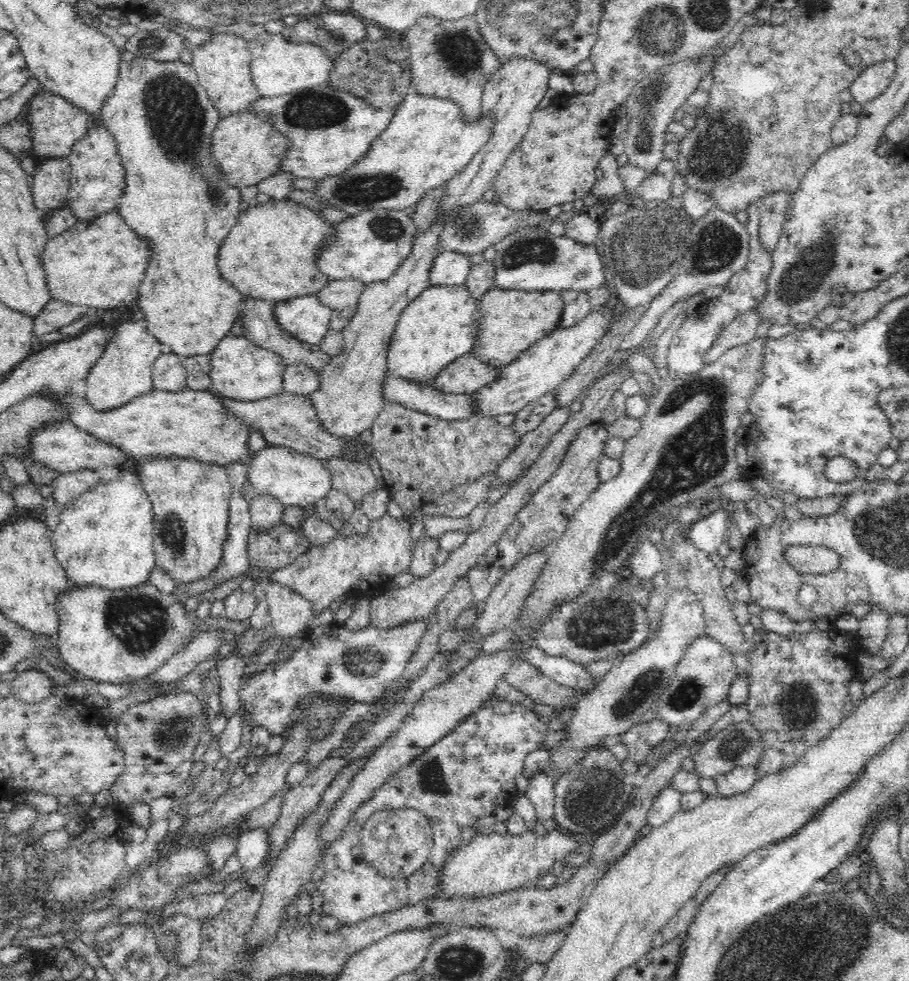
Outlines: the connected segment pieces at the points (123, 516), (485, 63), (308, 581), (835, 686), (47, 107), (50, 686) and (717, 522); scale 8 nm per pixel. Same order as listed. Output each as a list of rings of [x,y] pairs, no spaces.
[[[119,474],[115,479],[100,482],[96,487],[80,494],[60,509],[60,522],[51,532],[51,543],[56,559],[65,569],[70,583],[80,587],[100,587],[110,591],[135,588],[150,581],[155,568],[154,511],[152,501],[144,490],[140,478],[134,474]]]
[[[468,15],[460,20],[444,20],[435,16],[423,16],[409,28],[403,38],[410,47],[412,92],[456,101],[468,123],[481,117],[486,84],[503,63],[480,34],[477,18]]]
[[[388,513],[384,514],[378,520],[369,522],[368,532],[364,535],[349,534],[344,528],[330,542],[330,544],[313,545],[308,551],[289,566],[277,569],[271,572],[271,581],[282,584],[300,594],[306,600],[312,603],[313,617],[319,616],[320,612],[330,609],[332,601],[350,595],[352,598],[361,596],[372,597],[374,594],[379,595],[384,592],[384,588],[391,582],[391,576],[396,576],[409,571],[413,554],[411,548],[413,545],[411,532],[411,524],[408,518],[394,519]]]
[[[814,630],[804,635],[796,634],[793,638],[769,632],[765,634],[760,644],[754,644],[752,654],[742,661],[746,669],[749,682],[750,696],[746,702],[748,708],[748,722],[760,730],[762,735],[762,758],[760,764],[756,764],[756,772],[760,776],[768,773],[776,773],[792,764],[808,748],[812,748],[817,742],[826,738],[832,728],[838,728],[845,714],[845,708],[851,703],[848,693],[848,683],[854,678],[851,673],[850,662],[854,660],[855,644],[850,644],[847,639],[852,634],[846,634],[840,630]]]
[[[56,93],[38,94],[30,101],[28,116],[25,120],[32,127],[33,153],[35,160],[44,158],[68,158],[77,141],[83,140],[89,134],[92,126],[91,116],[80,108],[69,104],[62,96]]]
[[[30,669],[17,674],[10,686],[11,696],[34,704],[53,696],[56,685],[41,669]]]
[[[727,504],[726,507],[691,524],[687,534],[696,548],[708,555],[717,554],[720,544],[724,543],[727,538],[726,520],[730,511],[730,504]]]

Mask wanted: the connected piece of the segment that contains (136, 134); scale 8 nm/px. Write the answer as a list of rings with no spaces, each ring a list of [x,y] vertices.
[[[135,57],[131,61],[121,61],[119,80],[116,84],[114,93],[105,101],[101,111],[101,119],[103,124],[114,137],[117,143],[118,155],[123,162],[126,184],[124,186],[124,194],[120,198],[120,202],[116,207],[126,224],[136,231],[136,234],[142,239],[148,239],[148,243],[152,246],[152,254],[148,268],[146,268],[144,280],[140,284],[138,306],[144,314],[147,322],[148,332],[158,341],[161,342],[166,350],[176,354],[179,358],[192,357],[197,355],[210,356],[216,349],[216,344],[220,342],[226,335],[230,334],[236,318],[242,311],[242,296],[236,292],[236,288],[232,288],[232,284],[224,280],[224,277],[218,272],[218,250],[220,244],[226,240],[228,232],[232,230],[232,226],[238,220],[240,211],[240,188],[226,183],[226,175],[224,171],[218,167],[218,162],[212,157],[212,138],[216,130],[218,122],[222,117],[217,109],[210,101],[207,91],[200,85],[199,77],[196,75],[194,67],[190,64],[182,63],[180,59],[172,62],[160,62],[148,57]]]

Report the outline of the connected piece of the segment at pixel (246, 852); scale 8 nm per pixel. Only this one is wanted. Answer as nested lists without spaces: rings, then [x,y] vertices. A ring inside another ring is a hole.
[[[262,828],[240,831],[236,854],[242,863],[243,869],[256,871],[269,848],[269,834]]]

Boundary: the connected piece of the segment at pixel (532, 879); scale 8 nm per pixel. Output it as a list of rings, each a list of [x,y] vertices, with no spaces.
[[[528,829],[520,836],[506,833],[504,835],[489,830],[489,833],[474,835],[474,840],[470,843],[464,843],[458,848],[454,848],[444,864],[442,876],[440,877],[440,892],[435,898],[478,898],[499,895],[520,887],[534,885],[538,876],[549,874],[552,865],[557,861],[564,861],[568,855],[578,851],[586,851],[587,846],[582,846],[571,838],[571,834],[558,829],[547,832],[545,835]]]

